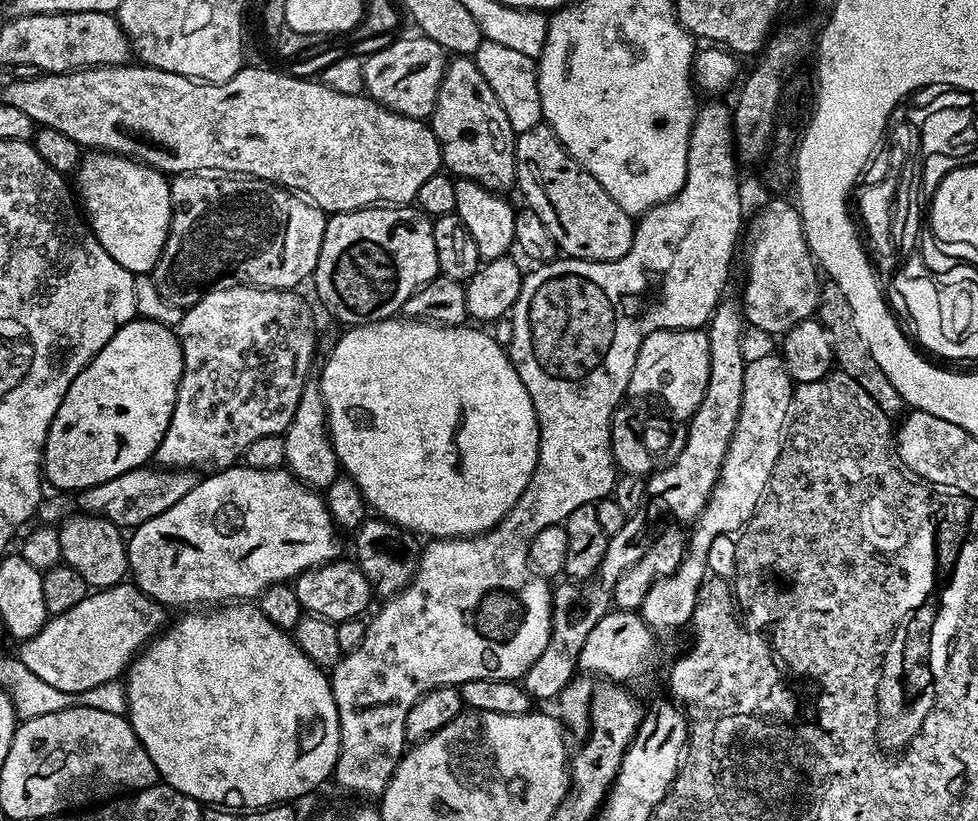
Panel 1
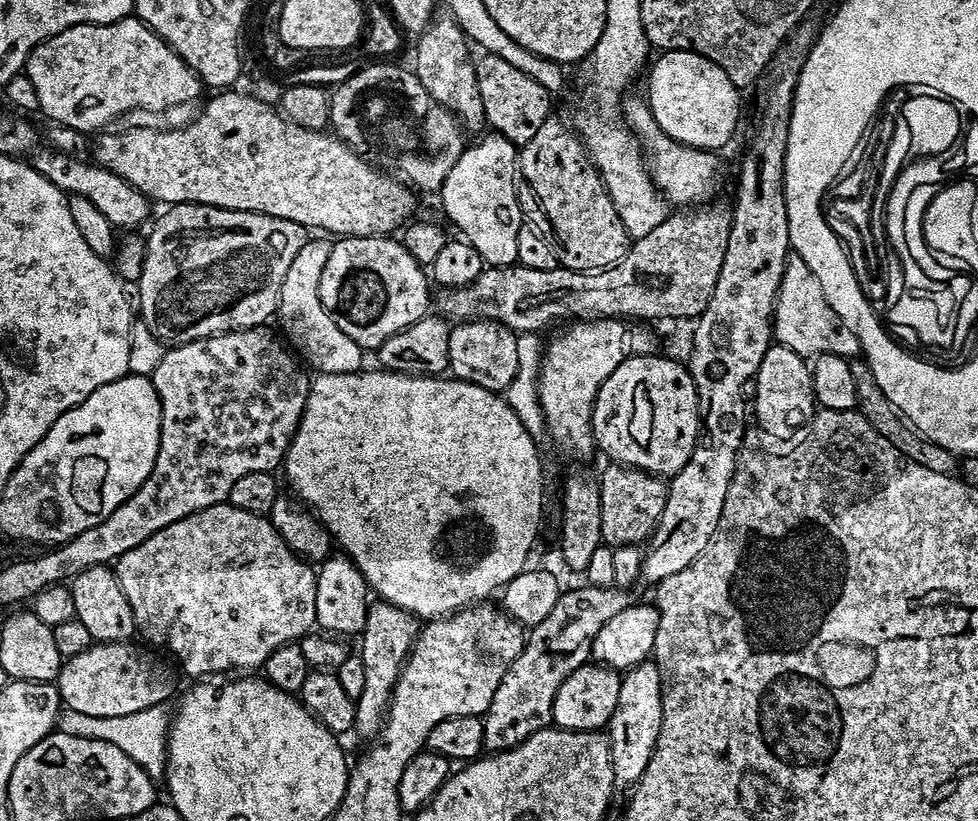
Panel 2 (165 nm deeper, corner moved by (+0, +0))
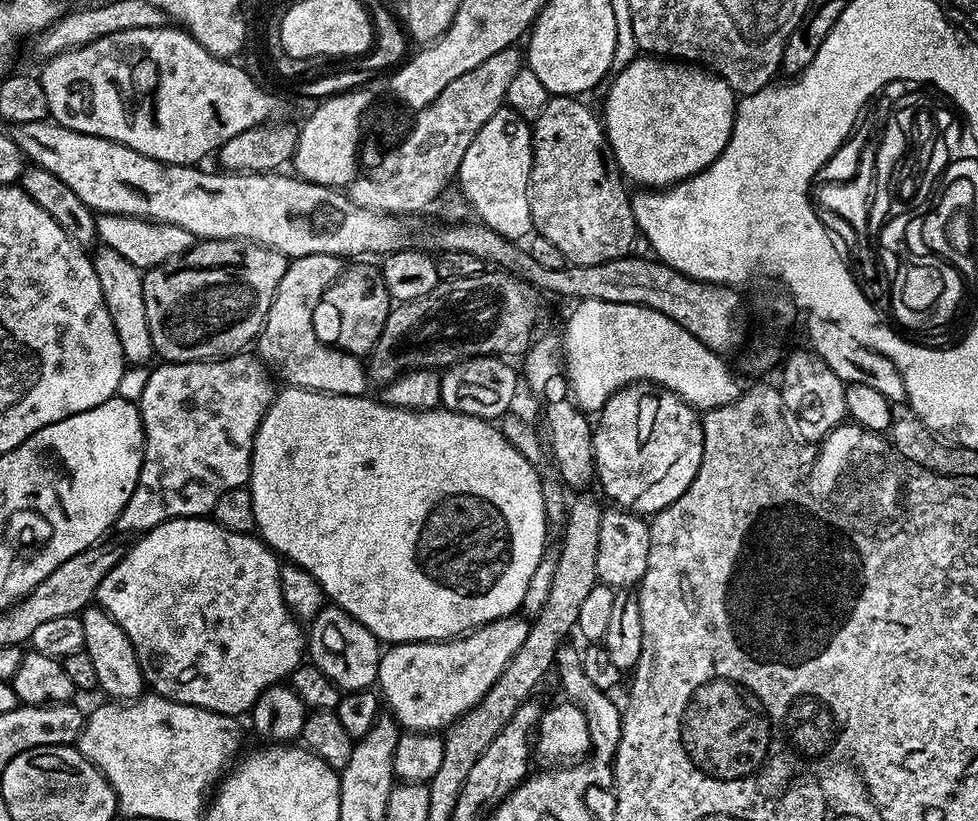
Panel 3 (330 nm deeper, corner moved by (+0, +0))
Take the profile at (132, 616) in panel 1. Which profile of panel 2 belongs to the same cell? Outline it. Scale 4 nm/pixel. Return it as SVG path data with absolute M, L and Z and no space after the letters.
M120 641L118 643L103 643L96 642L90 645L86 652L78 652L74 656L68 657L61 663L61 668L57 672L56 685L60 692L61 703L71 712L78 712L82 714L89 714L90 717L125 717L126 714L138 713L140 710L149 709L154 704L164 704L167 699L173 694L176 689L170 685L170 676L164 670L157 670L153 662L144 654L140 654L139 650L134 647L133 643L127 641Z

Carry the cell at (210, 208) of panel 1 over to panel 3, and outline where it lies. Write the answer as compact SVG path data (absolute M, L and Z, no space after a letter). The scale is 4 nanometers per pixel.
M200 240L193 243L192 249L176 260L167 260L165 264L159 264L147 269L143 273L144 298L146 308L146 322L149 324L150 338L155 348L155 355L161 361L174 364L185 364L190 362L190 358L196 360L215 360L225 356L235 356L243 353L248 343L255 341L259 337L260 329L264 326L264 319L268 317L270 306L274 302L274 294L278 290L278 282L282 282L282 274L286 274L289 257L283 256L278 250L267 248L261 244L255 244L252 240Z

